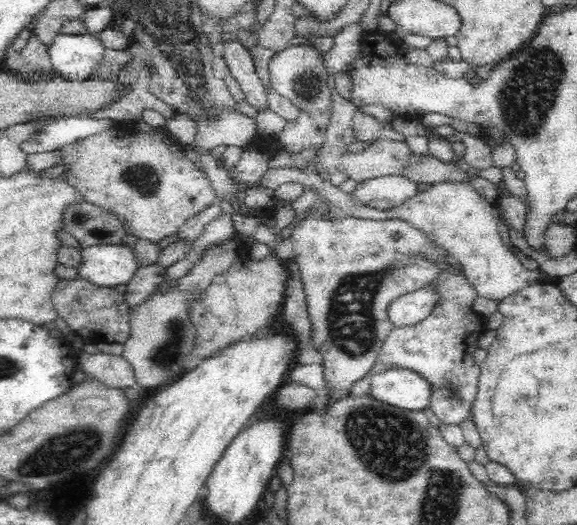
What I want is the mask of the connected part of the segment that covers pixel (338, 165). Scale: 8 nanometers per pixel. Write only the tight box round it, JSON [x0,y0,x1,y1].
[302,88,412,182]

